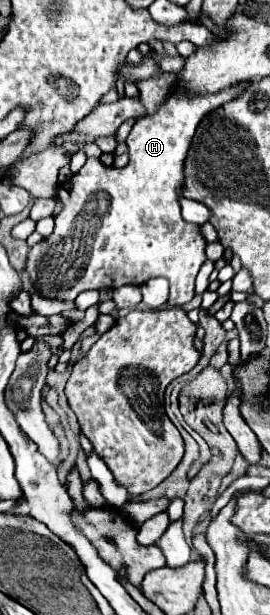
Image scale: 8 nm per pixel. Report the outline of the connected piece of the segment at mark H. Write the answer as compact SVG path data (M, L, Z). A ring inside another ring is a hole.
M235 83L235 87L229 87L227 91L217 91L215 95L199 95L199 99L187 99L187 95L179 95L179 91L175 91L157 109L155 115L143 117L133 125L127 137L127 145L131 145L131 159L123 169L107 167L97 157L89 157L79 173L75 173L67 183L59 185L57 197L63 207L61 213L57 213L55 217L55 231L47 239L37 243L27 257L25 271L37 293L59 301L73 301L77 293L87 289L117 289L121 285L141 285L151 277L165 277L171 285L171 307L189 303L195 295L195 277L207 259L207 241L201 235L199 225L187 223L181 217L179 189L185 183L183 169L187 151L203 115L231 99L237 99L239 93L243 93L243 89L247 89L249 85L251 83ZM65 253L67 257L75 255L75 259L71 259L71 263L67 261L67 265L77 265L81 271L79 275L65 275Z

